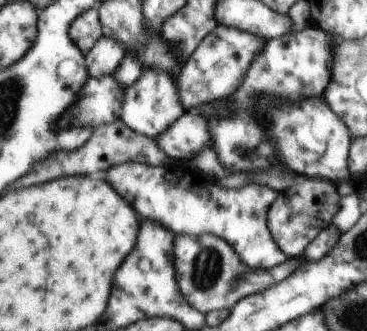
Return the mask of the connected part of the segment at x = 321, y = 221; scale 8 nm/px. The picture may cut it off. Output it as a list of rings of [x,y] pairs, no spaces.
[[[297,176],[291,185],[278,193],[268,211],[268,226],[272,238],[288,258],[297,258],[323,231],[339,211],[342,196],[336,183],[321,179]]]

